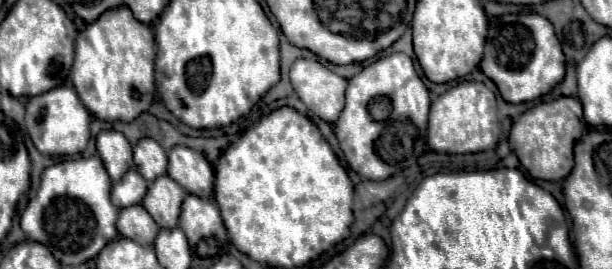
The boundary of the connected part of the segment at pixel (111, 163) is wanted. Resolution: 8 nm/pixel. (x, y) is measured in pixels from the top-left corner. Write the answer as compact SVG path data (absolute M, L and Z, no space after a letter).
M101 132L97 136L97 150L113 182L121 180L121 176L133 168L133 148L121 132Z

